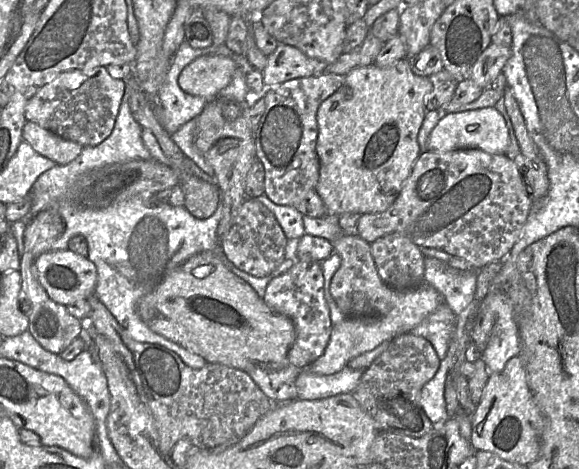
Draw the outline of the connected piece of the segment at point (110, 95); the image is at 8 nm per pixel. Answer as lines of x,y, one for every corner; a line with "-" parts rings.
104,66
63,72
29,99
25,117
27,121
83,147
96,146
113,130
125,87
125,81
114,79

